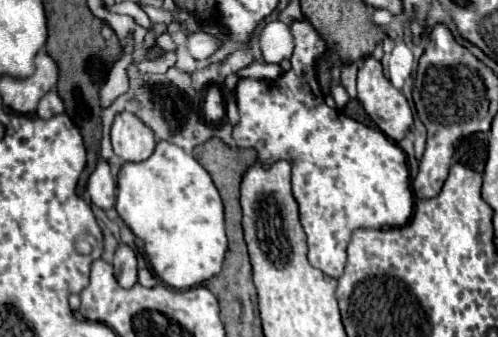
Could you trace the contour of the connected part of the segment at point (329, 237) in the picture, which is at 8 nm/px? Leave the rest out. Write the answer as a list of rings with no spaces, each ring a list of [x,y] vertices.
[[[294,20],[290,24],[294,36],[294,54],[290,58],[292,68],[278,80],[240,78],[236,86],[240,120],[234,126],[232,138],[238,148],[254,148],[258,152],[258,164],[272,166],[278,160],[292,164],[292,194],[300,208],[300,222],[308,236],[308,262],[322,270],[330,278],[340,278],[346,266],[346,248],[350,236],[358,228],[382,228],[404,226],[414,210],[414,198],[410,188],[410,176],[406,166],[406,154],[402,148],[382,132],[368,128],[336,108],[324,102],[320,84],[316,80],[316,60],[326,52],[326,42],[314,30],[308,20]]]

